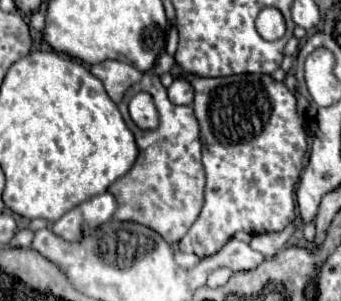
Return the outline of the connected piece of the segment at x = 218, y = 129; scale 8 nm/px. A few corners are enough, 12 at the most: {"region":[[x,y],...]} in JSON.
{"region":[[271,75],[203,79],[193,111],[207,177],[179,249],[295,219],[307,151]]}

